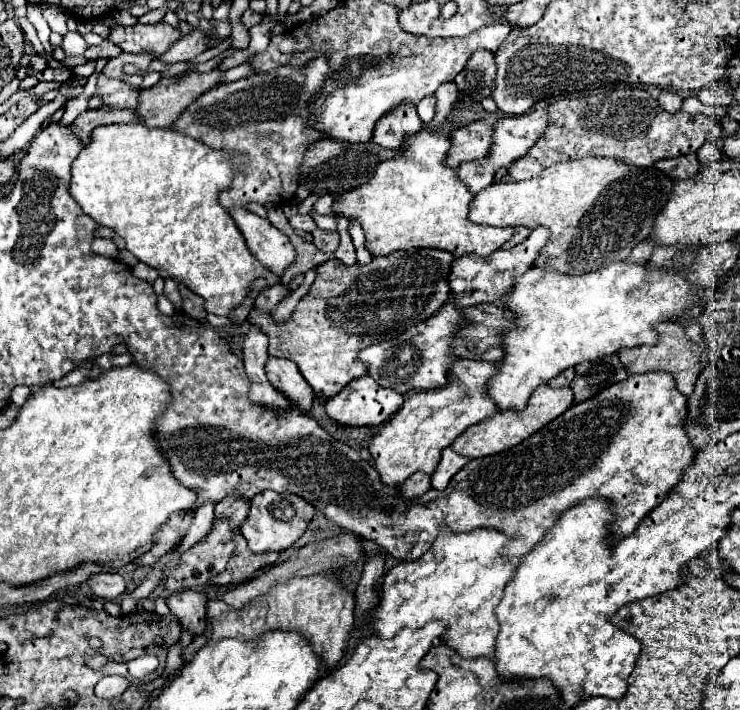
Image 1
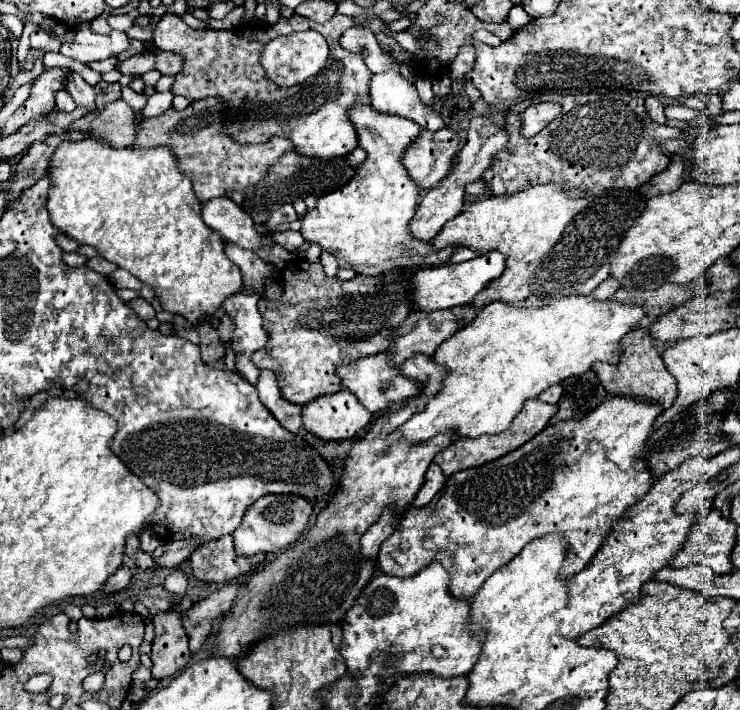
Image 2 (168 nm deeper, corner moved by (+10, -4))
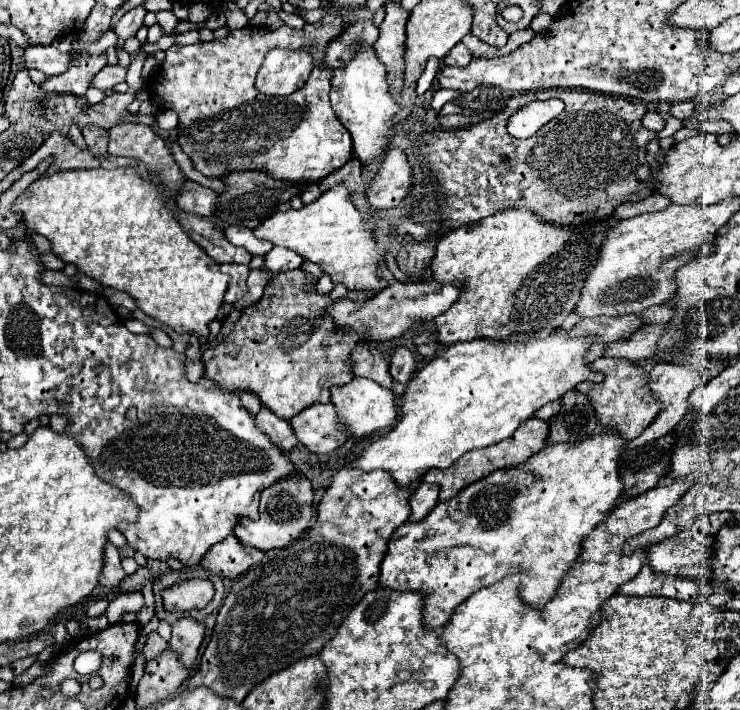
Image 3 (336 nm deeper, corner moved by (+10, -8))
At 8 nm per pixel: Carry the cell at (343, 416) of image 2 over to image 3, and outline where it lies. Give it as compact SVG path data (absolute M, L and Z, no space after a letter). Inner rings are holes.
M330 402L308 406L294 416L290 424L298 442L302 442L314 454L330 454L346 442L346 432Z

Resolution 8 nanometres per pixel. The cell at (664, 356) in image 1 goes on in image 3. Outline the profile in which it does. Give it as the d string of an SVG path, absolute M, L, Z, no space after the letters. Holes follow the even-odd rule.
M598 358L590 364L592 370L602 372L604 380L598 384L590 384L584 382L580 384L576 390L586 394L590 404L596 410L596 418L600 420L600 424L606 430L616 432L620 438L624 440L634 440L636 436L640 436L640 432L644 432L644 428L656 418L656 414L660 412L660 404L656 402L656 398L652 396L652 392L648 390L646 382L648 382L648 374L640 368L634 366L628 360L618 360L618 358Z

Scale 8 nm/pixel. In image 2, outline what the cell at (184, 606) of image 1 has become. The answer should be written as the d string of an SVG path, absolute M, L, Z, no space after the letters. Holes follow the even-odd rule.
M174 610L154 614L156 636L152 642L152 678L170 678L186 668L190 660L188 636L182 626L182 614Z

